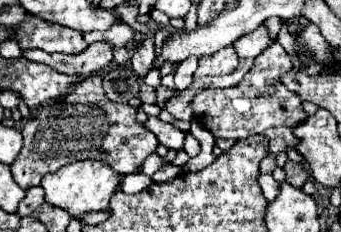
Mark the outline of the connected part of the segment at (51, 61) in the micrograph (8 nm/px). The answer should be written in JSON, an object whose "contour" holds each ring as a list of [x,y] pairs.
{"contour":[[[92,43],[86,51],[78,55],[66,55],[66,53],[54,53],[48,55],[42,49],[28,49],[22,53],[28,61],[44,63],[64,75],[94,75],[102,67],[106,67],[112,61],[112,47],[108,43]]]}

